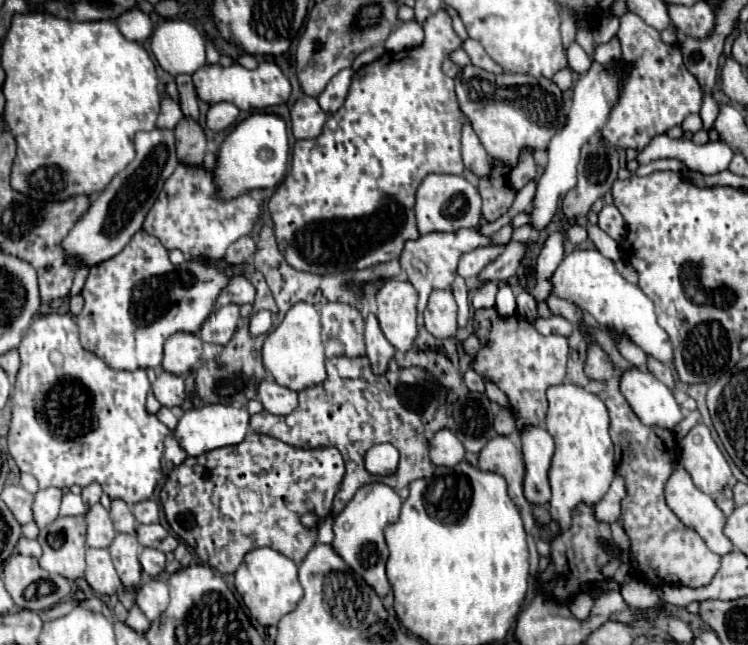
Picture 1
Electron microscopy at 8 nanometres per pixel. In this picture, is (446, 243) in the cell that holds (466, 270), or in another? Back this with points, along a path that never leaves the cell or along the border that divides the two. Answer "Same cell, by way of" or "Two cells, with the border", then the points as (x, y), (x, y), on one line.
Two cells, with the border (458, 275), (459, 259), (466, 252), (471, 252), (474, 248), (493, 243), (507, 245)

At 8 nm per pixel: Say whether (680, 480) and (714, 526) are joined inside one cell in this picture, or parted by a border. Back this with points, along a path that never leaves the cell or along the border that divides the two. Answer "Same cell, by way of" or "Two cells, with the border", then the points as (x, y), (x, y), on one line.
Same cell, by way of (689, 501)

